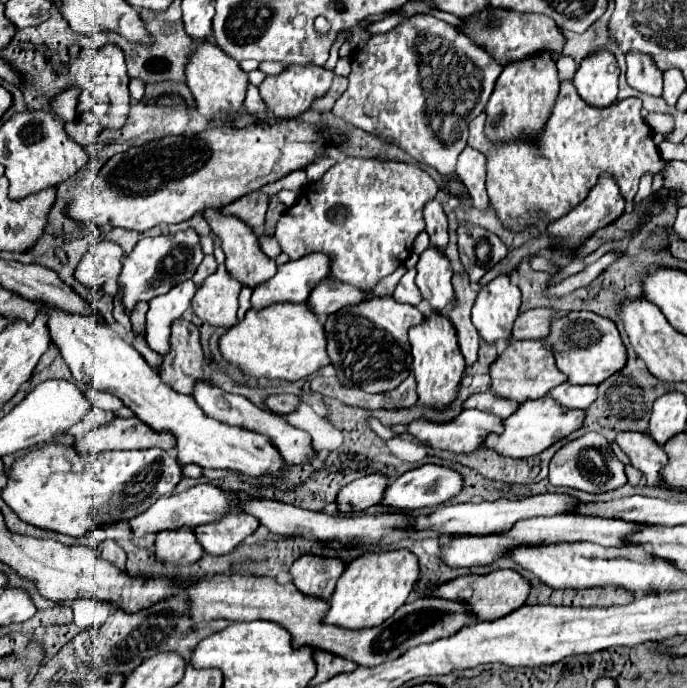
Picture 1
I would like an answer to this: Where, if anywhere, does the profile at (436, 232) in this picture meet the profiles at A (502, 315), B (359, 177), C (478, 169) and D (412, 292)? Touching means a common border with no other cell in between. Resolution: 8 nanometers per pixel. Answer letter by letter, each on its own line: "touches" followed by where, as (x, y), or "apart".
A: apart
B: touches (423, 210)
C: apart
D: apart

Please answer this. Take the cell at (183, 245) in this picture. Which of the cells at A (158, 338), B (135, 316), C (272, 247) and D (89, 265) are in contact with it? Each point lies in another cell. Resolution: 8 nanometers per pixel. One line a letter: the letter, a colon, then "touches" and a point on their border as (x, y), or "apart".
A: touches (170, 289)
B: touches (136, 304)
C: apart
D: touches (121, 266)

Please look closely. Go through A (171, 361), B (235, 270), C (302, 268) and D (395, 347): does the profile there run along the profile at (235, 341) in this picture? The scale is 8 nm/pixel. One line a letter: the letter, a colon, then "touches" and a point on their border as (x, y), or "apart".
A: apart
B: apart
C: touches (278, 303)
D: touches (326, 341)

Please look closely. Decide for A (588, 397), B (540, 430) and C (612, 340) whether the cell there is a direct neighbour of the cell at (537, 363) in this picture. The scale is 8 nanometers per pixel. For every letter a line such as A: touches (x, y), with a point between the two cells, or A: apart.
A: touches (555, 386)
B: touches (534, 399)
C: touches (555, 359)

